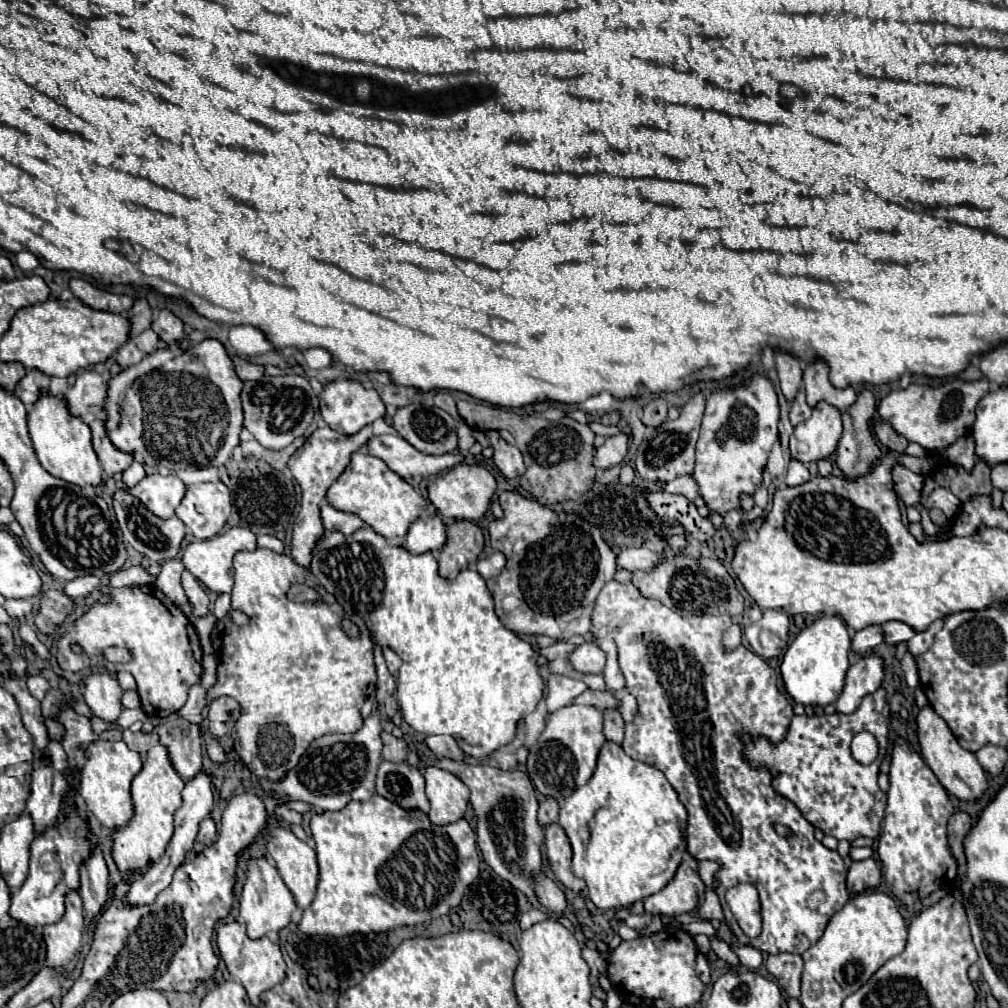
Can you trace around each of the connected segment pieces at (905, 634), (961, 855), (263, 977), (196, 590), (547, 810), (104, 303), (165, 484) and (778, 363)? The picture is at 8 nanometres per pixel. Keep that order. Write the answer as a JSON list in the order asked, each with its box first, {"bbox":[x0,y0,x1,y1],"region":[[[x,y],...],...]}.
[{"bbox":[881,622,915,644],"region":[[[887,622],[881,626],[883,628],[883,636],[887,644],[899,644],[899,642],[907,642],[909,638],[915,636],[913,628],[907,628],[907,624],[903,622]]]},{"bbox":[949,812,973,866],"region":[[[955,812],[955,816],[951,816],[951,824],[949,824],[949,840],[951,840],[951,848],[953,848],[953,856],[957,860],[959,866],[965,864],[965,836],[969,834],[973,826],[973,820],[967,816],[967,812]]]},{"bbox":[217,922,285,1006],"region":[[[227,922],[227,924],[221,924],[219,930],[217,930],[217,950],[219,950],[219,956],[221,960],[225,962],[229,974],[241,982],[247,990],[247,996],[251,1000],[253,1006],[259,1006],[261,1000],[259,1000],[259,994],[269,990],[273,984],[279,984],[283,982],[285,978],[285,960],[281,956],[281,950],[277,944],[273,944],[267,936],[263,938],[257,938],[257,940],[251,940],[247,934],[245,934],[245,924],[239,924],[239,922]]]},{"bbox":[183,572,209,622],"region":[[[183,572],[183,588],[185,588],[185,594],[193,606],[191,610],[191,616],[189,620],[191,622],[197,622],[201,616],[209,614],[209,598],[205,594],[205,590],[199,586],[199,582],[189,574],[189,572]]]},{"bbox":[537,800,559,826],"region":[[[543,800],[539,804],[539,814],[537,814],[537,820],[541,826],[549,826],[549,824],[555,824],[559,818],[559,806],[557,806],[557,800]]]},{"bbox":[69,278,133,314],"region":[[[73,278],[69,282],[69,288],[75,294],[75,298],[79,298],[83,304],[87,304],[93,310],[121,314],[121,312],[127,312],[133,306],[131,296],[121,296],[121,294],[111,294],[111,292],[99,290],[97,286],[93,286],[93,284],[89,284],[87,280],[81,280],[81,278]]]},{"bbox":[129,474,185,520],"region":[[[149,474],[129,492],[131,492],[131,496],[139,498],[151,514],[167,520],[175,514],[175,508],[179,506],[181,498],[183,498],[185,484],[175,474],[171,474],[171,476]]]},{"bbox":[775,352,803,402],"region":[[[777,352],[775,354],[775,368],[777,368],[777,376],[779,376],[783,396],[787,398],[787,402],[793,402],[799,388],[801,388],[801,376],[803,376],[799,360],[795,360],[789,354]]]}]

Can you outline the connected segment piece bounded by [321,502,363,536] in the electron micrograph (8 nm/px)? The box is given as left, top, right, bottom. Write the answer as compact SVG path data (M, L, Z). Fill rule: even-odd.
M329 502L321 504L321 518L323 518L325 530L337 530L337 532L343 532L345 536L353 534L355 530L359 530L363 526L363 520L357 514L341 512L341 510L333 508Z

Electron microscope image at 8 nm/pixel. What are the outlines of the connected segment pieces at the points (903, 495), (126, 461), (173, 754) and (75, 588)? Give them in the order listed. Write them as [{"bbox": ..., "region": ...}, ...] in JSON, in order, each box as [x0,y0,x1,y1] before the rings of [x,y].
[{"bbox":[893,466,925,508],"region":[[[895,466],[893,468],[893,482],[897,496],[903,500],[905,506],[915,506],[921,508],[921,490],[925,484],[925,478],[921,474],[915,474],[907,470],[905,466]]]},{"bbox":[85,416,133,474],"region":[[[87,416],[87,418],[85,418],[85,422],[87,422],[87,424],[89,424],[89,428],[91,428],[91,436],[93,436],[93,450],[95,450],[97,458],[99,458],[99,462],[101,462],[103,470],[105,470],[107,474],[123,472],[123,470],[131,464],[133,456],[127,456],[125,452],[119,452],[119,450],[117,450],[117,448],[107,440],[103,420],[99,420],[99,418],[95,418],[95,416]]]},{"bbox":[157,716,203,782],"region":[[[178,716],[157,727],[159,742],[167,748],[171,766],[189,782],[202,769],[203,748],[199,727]]]},{"bbox":[65,576,99,598],"region":[[[81,576],[81,578],[75,578],[71,582],[67,582],[65,586],[65,592],[71,596],[71,598],[87,598],[93,590],[99,588],[99,578],[97,576]]]}]

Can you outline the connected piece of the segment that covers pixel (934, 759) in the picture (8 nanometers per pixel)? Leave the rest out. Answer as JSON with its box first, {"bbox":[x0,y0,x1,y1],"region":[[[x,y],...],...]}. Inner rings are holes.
{"bbox":[917,708,989,804],"region":[[[923,708],[917,716],[917,734],[919,734],[919,744],[921,744],[921,754],[925,758],[925,762],[929,764],[929,768],[933,770],[933,774],[937,776],[939,784],[955,798],[959,798],[961,802],[969,802],[975,804],[977,800],[983,798],[985,790],[989,788],[987,780],[985,780],[985,772],[981,768],[981,764],[977,762],[973,752],[967,752],[965,748],[959,746],[959,742],[955,740],[955,736],[951,734],[951,730],[947,728],[947,724],[943,724],[943,718],[935,716],[933,708]]]}

